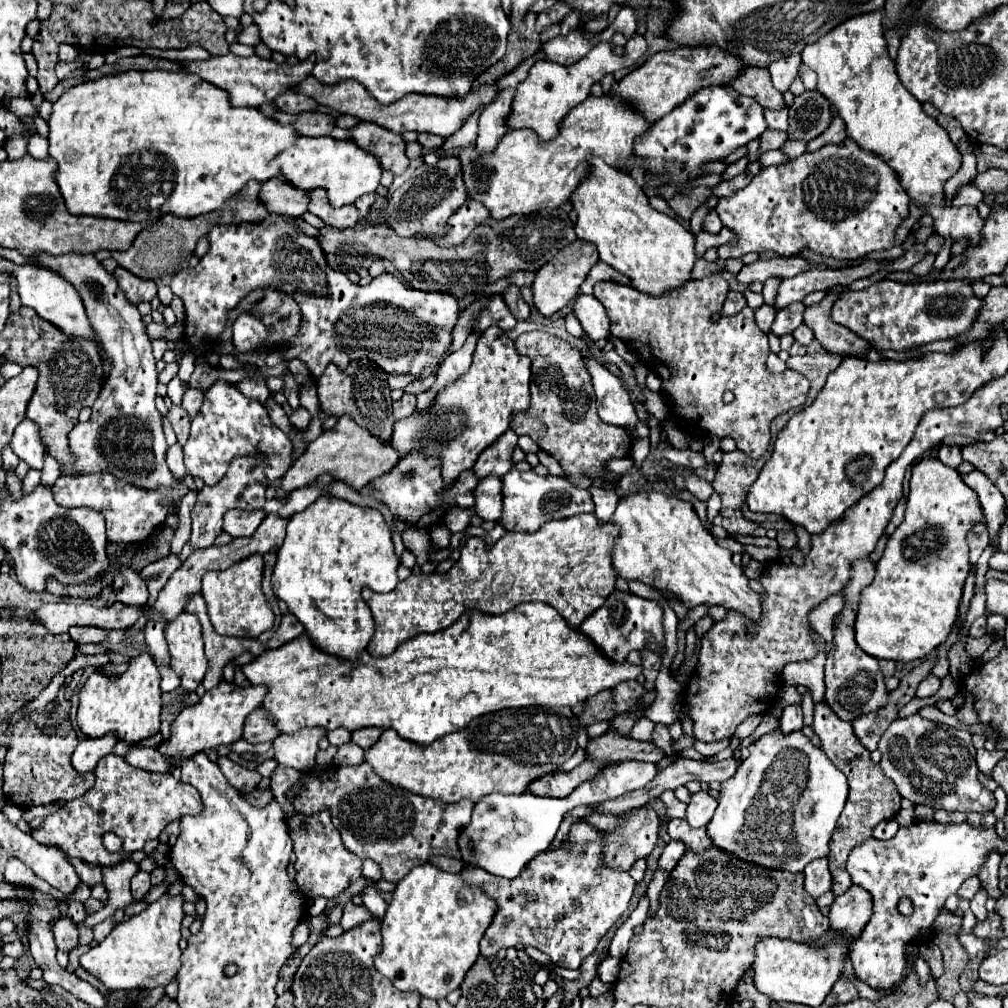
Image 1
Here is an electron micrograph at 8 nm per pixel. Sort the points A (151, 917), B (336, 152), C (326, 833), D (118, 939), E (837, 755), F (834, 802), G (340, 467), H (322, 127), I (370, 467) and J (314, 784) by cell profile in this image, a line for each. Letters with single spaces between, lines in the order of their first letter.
A D
B
C
E
F
G I
H
J

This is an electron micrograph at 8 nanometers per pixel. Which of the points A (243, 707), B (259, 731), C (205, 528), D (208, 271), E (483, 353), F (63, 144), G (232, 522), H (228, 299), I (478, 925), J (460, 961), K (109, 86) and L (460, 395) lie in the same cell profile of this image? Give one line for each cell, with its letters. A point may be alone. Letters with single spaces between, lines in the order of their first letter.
A
B
C
D H
E L
F K
G
I J

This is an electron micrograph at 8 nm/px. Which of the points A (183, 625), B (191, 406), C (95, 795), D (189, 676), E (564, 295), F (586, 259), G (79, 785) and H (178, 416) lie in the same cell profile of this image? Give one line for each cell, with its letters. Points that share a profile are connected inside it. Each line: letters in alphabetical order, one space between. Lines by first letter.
A D
B
C
E F
G
H

